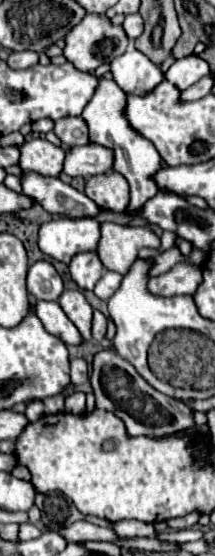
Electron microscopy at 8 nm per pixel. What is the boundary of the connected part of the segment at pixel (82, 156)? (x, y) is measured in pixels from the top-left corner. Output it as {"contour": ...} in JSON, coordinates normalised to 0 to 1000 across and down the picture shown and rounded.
{"contour":[[[474,261],[335,264],[307,272],[298,311],[326,318],[419,318],[437,311],[502,311],[530,300],[530,272]]]}

